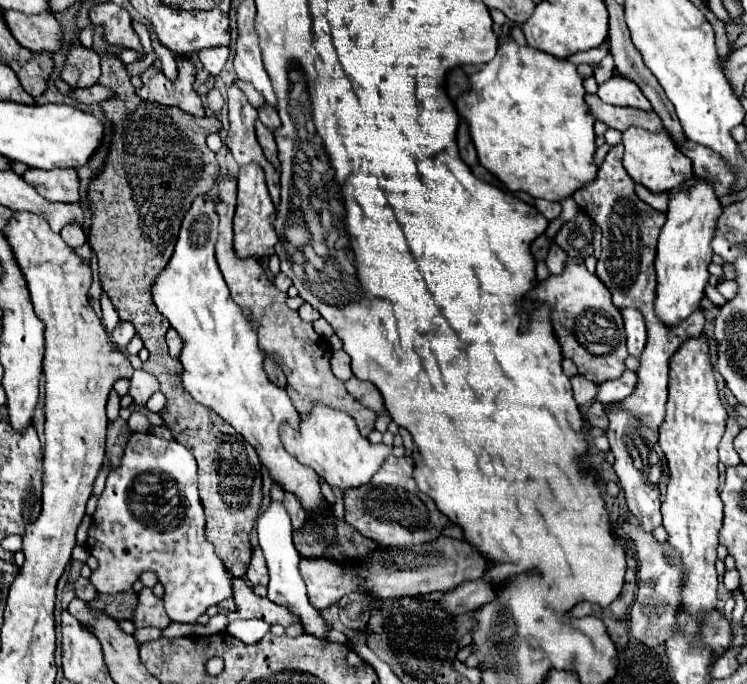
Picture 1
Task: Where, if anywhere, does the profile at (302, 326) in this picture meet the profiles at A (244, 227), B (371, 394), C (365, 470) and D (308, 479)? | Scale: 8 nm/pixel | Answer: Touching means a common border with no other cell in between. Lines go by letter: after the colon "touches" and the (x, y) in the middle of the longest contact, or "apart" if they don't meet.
A: touches (233, 227)
B: touches (358, 400)
C: touches (340, 410)
D: touches (228, 285)

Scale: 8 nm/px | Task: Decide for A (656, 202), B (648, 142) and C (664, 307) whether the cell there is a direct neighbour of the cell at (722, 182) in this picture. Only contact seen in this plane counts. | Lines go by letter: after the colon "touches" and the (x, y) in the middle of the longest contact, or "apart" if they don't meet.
A: apart
B: touches (689, 159)
C: touches (707, 185)

